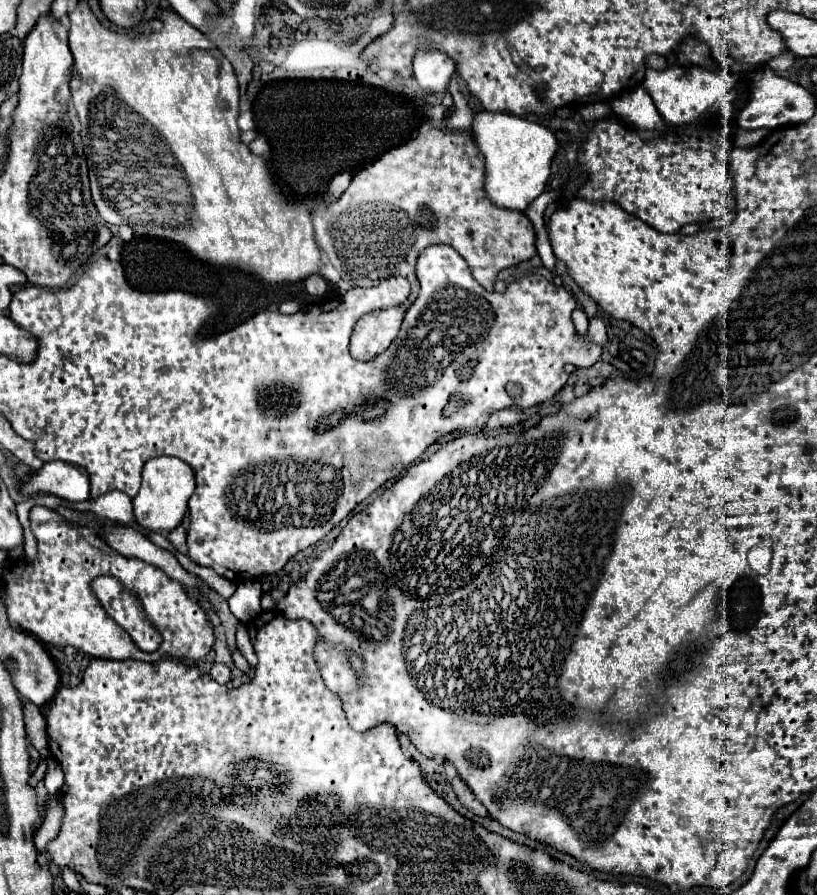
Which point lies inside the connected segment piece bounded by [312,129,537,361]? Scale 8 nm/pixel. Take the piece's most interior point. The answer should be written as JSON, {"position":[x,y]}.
{"position":[431,190]}

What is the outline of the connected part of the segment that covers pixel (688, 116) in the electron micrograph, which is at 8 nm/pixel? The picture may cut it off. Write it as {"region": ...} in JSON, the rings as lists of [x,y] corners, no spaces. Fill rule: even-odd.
{"region":[[[668,67],[664,71],[646,71],[644,87],[648,89],[650,97],[662,119],[670,125],[700,125],[704,123],[706,111],[714,105],[714,101],[732,89],[736,83],[736,75],[732,73],[714,73],[702,67]]]}

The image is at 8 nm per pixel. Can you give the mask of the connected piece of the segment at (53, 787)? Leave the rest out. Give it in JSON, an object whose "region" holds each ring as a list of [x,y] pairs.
{"region":[[[52,757],[48,759],[48,771],[46,771],[44,783],[46,783],[46,789],[50,795],[58,795],[60,787],[64,785],[64,773],[60,771],[60,765]]]}

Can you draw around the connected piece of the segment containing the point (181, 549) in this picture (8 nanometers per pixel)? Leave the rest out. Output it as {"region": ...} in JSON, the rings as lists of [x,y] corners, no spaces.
{"region":[[[180,523],[178,527],[174,527],[172,531],[168,531],[168,533],[166,533],[166,539],[176,547],[178,553],[188,555],[188,547],[186,547],[186,529],[184,529],[182,523]]]}

